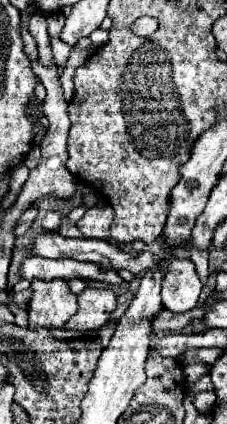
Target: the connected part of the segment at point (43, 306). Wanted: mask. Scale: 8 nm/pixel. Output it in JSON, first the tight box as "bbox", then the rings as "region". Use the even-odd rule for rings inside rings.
{"bbox":[29,279,77,329],"region":[[[65,279],[53,281],[31,281],[33,297],[29,301],[29,329],[39,327],[55,327],[63,329],[65,323],[77,313],[77,295],[71,293],[69,283]]]}

